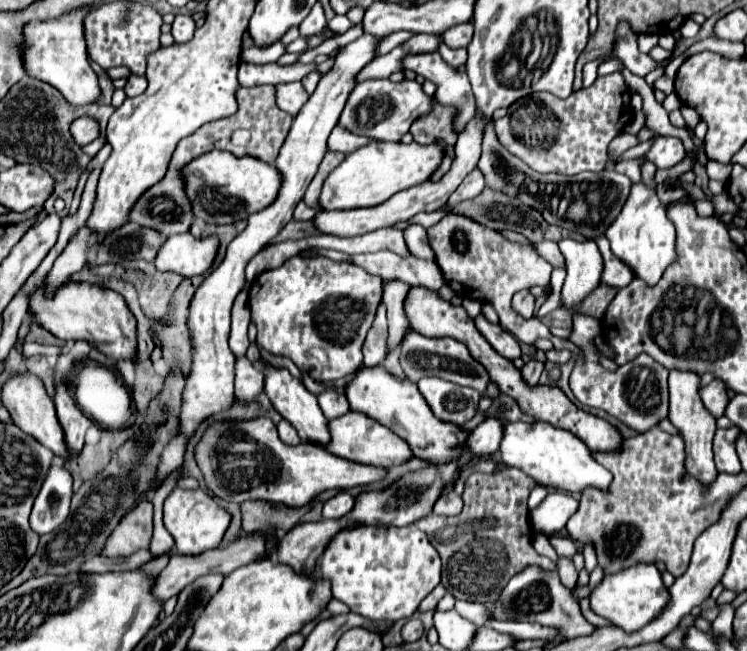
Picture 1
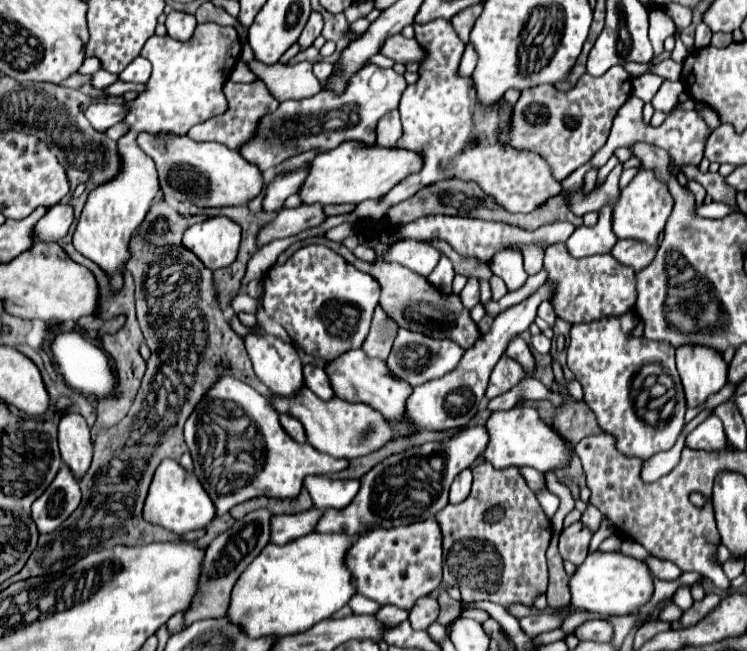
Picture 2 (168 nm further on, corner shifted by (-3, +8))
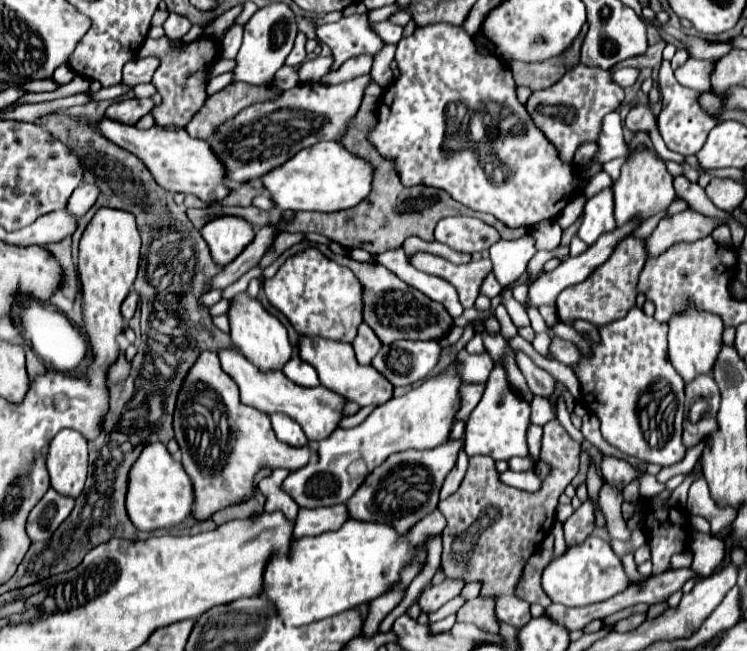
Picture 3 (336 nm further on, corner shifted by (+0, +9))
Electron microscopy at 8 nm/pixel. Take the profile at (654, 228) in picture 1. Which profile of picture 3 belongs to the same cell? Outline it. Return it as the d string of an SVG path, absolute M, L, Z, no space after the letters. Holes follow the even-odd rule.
M649 148L631 152L621 166L621 176L613 182L613 192L615 192L615 220L617 226L625 224L633 216L641 216L643 220L663 212L669 208L669 204L675 200L675 190L673 190L673 176L667 172L665 162L657 158Z

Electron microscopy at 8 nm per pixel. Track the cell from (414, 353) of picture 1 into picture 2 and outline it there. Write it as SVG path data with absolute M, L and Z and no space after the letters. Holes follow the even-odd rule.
M400 329L398 337L394 341L392 353L386 359L386 363L388 363L388 369L396 377L400 377L400 379L408 381L412 387L416 387L416 385L422 385L424 381L444 377L446 373L456 369L460 359L462 359L462 355L464 355L464 349L460 349L460 345L456 345L454 341L432 339L432 337L426 337L422 333L414 333L410 329Z

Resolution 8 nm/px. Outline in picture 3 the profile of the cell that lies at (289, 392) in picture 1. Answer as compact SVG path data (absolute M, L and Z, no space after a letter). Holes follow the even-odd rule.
M241 292L229 300L227 318L229 318L229 326L231 326L229 334L231 334L233 344L237 348L241 348L245 358L249 362L255 362L261 370L283 368L285 360L289 360L293 356L293 346L289 344L285 326L279 322L277 316L267 312L257 298L249 298L247 292Z

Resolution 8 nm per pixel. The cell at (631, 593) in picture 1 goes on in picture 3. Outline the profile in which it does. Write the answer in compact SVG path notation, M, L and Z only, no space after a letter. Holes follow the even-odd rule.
M587 536L583 542L573 544L565 550L565 554L553 558L541 574L541 588L551 598L551 602L563 606L587 606L599 600L607 600L621 592L629 584L629 578L621 566L621 560L613 554L609 542Z

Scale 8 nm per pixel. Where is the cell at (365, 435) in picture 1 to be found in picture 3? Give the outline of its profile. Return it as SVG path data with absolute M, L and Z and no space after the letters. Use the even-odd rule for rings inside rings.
M237 346L221 348L217 354L221 358L221 368L237 382L239 398L243 404L249 404L265 414L273 414L273 412L287 414L303 428L309 442L319 442L337 428L337 422L341 420L341 416L337 416L337 404L341 404L343 396L337 396L331 390L325 390L323 386L315 386L315 388L297 386L281 370L261 372L255 364L251 364L241 354L241 350Z

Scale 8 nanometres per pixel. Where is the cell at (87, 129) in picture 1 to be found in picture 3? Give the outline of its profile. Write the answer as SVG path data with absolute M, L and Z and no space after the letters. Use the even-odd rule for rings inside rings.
M135 98L135 100L123 100L123 102L111 104L105 116L125 124L137 124L139 118L149 114L153 108L155 108L155 102L151 98L143 98L143 100Z

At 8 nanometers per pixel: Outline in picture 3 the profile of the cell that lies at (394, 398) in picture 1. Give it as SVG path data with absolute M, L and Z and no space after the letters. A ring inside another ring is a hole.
M301 336L297 342L297 350L301 360L309 362L325 388L329 388L335 394L345 396L347 400L357 402L359 406L381 406L387 400L393 398L393 386L381 376L371 364L359 364L353 352L353 346L347 342L331 342L317 336Z

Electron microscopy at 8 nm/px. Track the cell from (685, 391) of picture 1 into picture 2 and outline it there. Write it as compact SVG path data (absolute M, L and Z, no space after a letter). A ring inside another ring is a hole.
M680 347L676 367L686 395L686 407L700 407L706 399L726 385L728 363L714 349Z

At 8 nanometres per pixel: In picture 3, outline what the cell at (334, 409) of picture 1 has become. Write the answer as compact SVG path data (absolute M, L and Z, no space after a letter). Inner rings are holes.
M293 354L291 360L283 366L283 374L299 386L319 386L319 378L317 378L315 368L311 364L303 362L297 354Z

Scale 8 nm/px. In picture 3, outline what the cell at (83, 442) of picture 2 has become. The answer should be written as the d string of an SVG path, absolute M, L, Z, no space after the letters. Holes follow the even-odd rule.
M61 430L47 450L47 472L51 488L69 498L77 498L87 480L87 440L73 430Z

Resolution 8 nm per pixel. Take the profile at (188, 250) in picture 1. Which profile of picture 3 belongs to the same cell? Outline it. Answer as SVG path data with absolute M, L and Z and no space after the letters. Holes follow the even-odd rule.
M219 216L207 222L201 234L211 248L213 260L221 266L233 262L255 238L253 226L239 216Z

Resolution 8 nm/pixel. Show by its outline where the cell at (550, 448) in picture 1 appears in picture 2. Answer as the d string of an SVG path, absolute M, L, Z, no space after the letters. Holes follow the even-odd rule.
M516 405L510 411L494 411L486 421L486 427L490 433L490 445L482 453L482 457L490 461L496 469L508 469L516 465L516 467L534 467L546 473L564 469L572 461L570 441L560 431L544 423L530 407Z

